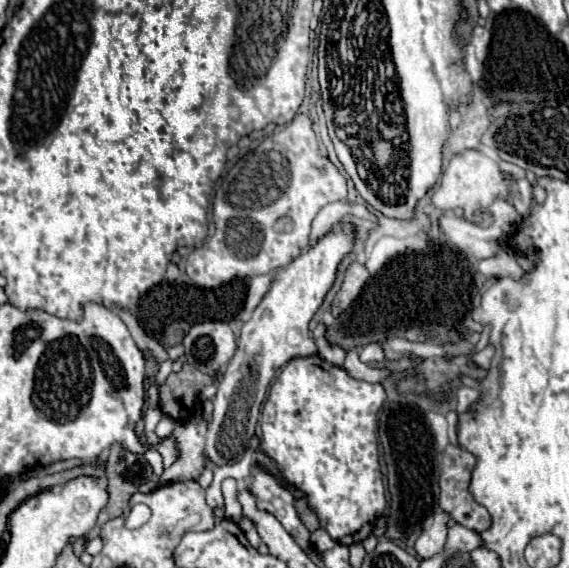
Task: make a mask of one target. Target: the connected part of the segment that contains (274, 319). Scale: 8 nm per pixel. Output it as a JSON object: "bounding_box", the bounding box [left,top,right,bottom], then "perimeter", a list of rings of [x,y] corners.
{"bounding_box":[159,225,353,485],"perimeter":[[[345,225],[343,229],[337,229],[337,231],[331,231],[329,235],[325,235],[317,245],[313,245],[313,247],[309,245],[303,255],[293,259],[291,265],[287,265],[285,269],[281,269],[275,275],[275,281],[273,281],[269,293],[259,303],[259,307],[255,309],[253,319],[249,319],[241,329],[237,353],[235,353],[233,361],[225,367],[221,385],[217,389],[217,395],[213,397],[213,419],[211,419],[211,423],[207,423],[205,419],[197,419],[197,417],[189,419],[189,443],[177,443],[175,445],[177,447],[177,459],[171,467],[163,469],[163,475],[159,477],[161,485],[163,483],[173,483],[173,481],[199,479],[199,475],[203,473],[205,457],[211,459],[211,463],[215,463],[215,465],[231,465],[231,463],[237,463],[245,455],[245,449],[247,449],[251,437],[255,435],[255,425],[257,425],[257,419],[259,419],[259,407],[265,399],[265,393],[267,393],[267,387],[269,387],[271,379],[275,377],[275,371],[279,367],[283,367],[293,357],[317,355],[317,345],[309,337],[309,321],[315,315],[315,311],[319,309],[319,305],[323,303],[323,297],[327,295],[327,291],[331,289],[331,285],[335,281],[335,275],[337,275],[339,261],[351,251],[351,247],[353,247],[353,225]]]}

